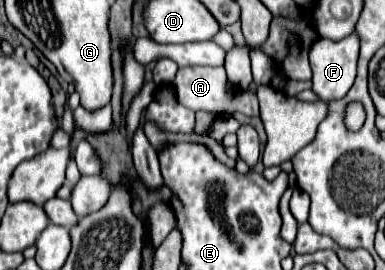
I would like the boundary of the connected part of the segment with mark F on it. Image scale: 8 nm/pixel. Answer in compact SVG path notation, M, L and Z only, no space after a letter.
M351 34L339 42L321 38L309 52L313 68L311 90L319 100L329 102L343 98L355 81L359 58L357 34Z

